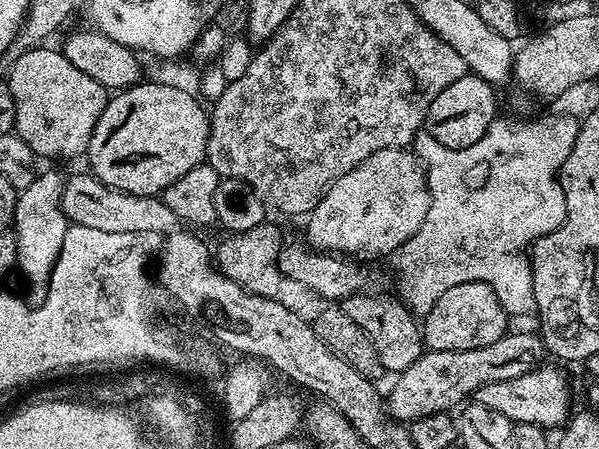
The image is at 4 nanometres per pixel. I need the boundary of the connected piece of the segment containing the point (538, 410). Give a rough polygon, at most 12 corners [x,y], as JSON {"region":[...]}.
{"region":[[558,368],[480,386],[473,403],[547,430],[572,412]]}

